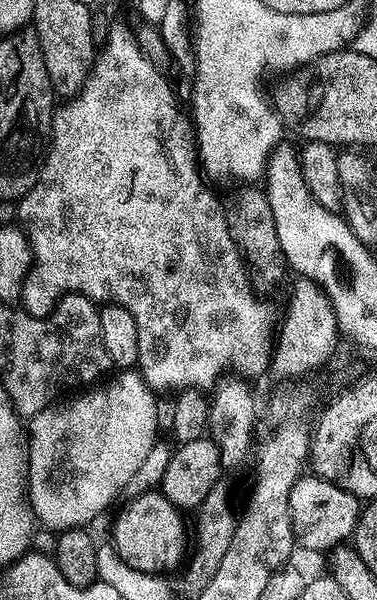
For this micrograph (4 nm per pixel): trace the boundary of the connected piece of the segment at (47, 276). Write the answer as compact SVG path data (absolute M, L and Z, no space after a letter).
M115 23L113 27L111 27L108 42L104 45L101 51L97 53L94 66L91 69L91 74L86 81L85 87L82 88L77 97L71 99L69 102L63 103L66 105L64 105L63 108L61 105L61 107L55 111L54 135L50 138L50 151L46 153L46 158L42 161L42 173L40 174L40 178L36 182L36 186L32 186L32 190L28 190L26 197L24 197L23 200L17 201L16 204L16 208L18 208L18 216L23 220L21 223L24 225L24 231L26 235L30 237L30 244L34 250L35 258L34 266L29 275L26 276L25 282L22 284L22 306L28 314L45 318L54 311L58 301L71 292L78 292L82 296L87 296L87 298L95 302L109 302L111 304L124 306L128 310L128 314L132 314L132 318L136 318L136 330L140 334L140 358L138 359L137 367L140 369L142 379L150 385L151 389L159 390L158 388L174 388L173 390L181 390L184 388L201 388L206 390L209 389L211 385L223 375L223 373L227 370L234 370L234 367L239 368L239 370L237 369L239 373L245 372L242 374L248 378L251 378L250 376L258 376L261 372L265 373L270 366L274 336L272 330L270 334L270 314L265 306L258 302L259 297L256 295L254 287L250 284L250 273L247 272L245 263L242 259L242 254L238 251L238 244L232 239L232 237L230 237L230 222L227 209L225 207L222 209L221 202L214 197L213 190L209 188L211 185L204 179L204 173L200 167L200 161L198 159L196 140L192 135L191 121L188 119L187 113L185 116L185 114L178 109L178 103L180 103L179 97L176 95L171 81L164 75L163 69L152 66L152 62L148 62L148 58L144 58L144 54L140 54L140 46L136 42L133 31L130 31L128 28L126 30L124 25Z

